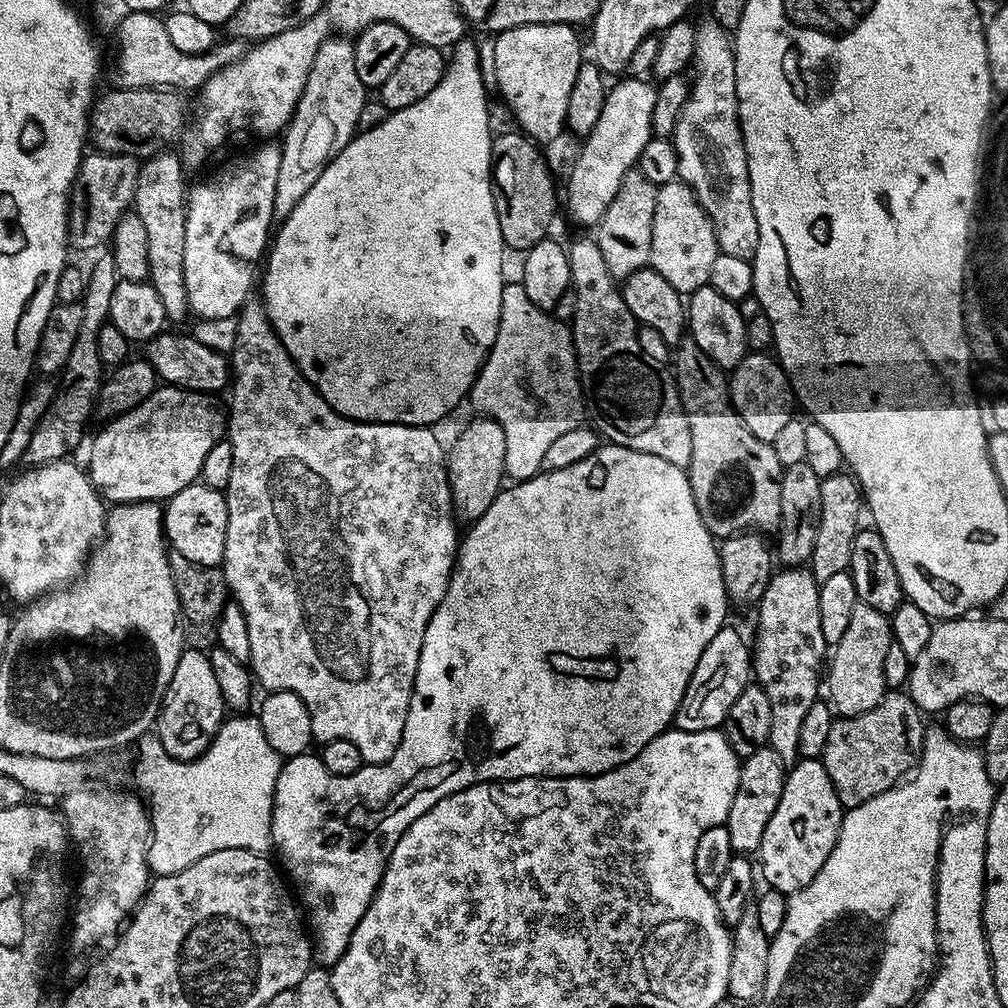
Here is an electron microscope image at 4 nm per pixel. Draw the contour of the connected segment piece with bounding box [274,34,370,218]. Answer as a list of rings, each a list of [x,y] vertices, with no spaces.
[[[343,35],[330,36],[322,46],[318,46],[318,54],[314,56],[314,66],[310,66],[310,78],[306,78],[306,86],[302,90],[302,98],[298,98],[298,106],[290,118],[288,127],[282,133],[280,144],[280,161],[278,162],[278,186],[274,186],[274,217],[283,218],[298,206],[306,190],[318,182],[318,174],[322,174],[325,166],[331,162],[346,145],[357,135],[359,116],[370,100],[369,89],[364,87],[362,78],[358,78],[358,69],[354,67],[355,43]]]

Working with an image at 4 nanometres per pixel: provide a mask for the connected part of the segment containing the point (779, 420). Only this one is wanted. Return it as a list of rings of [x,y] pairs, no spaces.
[[[752,352],[742,363],[730,372],[732,404],[740,420],[754,434],[754,438],[771,441],[786,427],[786,422],[794,419],[794,397],[788,375],[780,367],[779,360],[762,352]]]

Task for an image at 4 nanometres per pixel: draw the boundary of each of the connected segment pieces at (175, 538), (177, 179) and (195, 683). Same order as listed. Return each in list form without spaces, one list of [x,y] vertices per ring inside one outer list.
[[[199,482],[178,490],[163,505],[164,534],[171,551],[198,562],[198,566],[211,568],[223,565],[226,550],[226,522],[228,498],[219,488],[211,488]]]
[[[172,150],[156,152],[141,163],[138,186],[132,199],[134,210],[138,218],[142,218],[148,235],[150,274],[147,281],[154,286],[154,290],[158,290],[158,298],[162,298],[162,306],[172,322],[189,319],[190,316],[186,298],[186,270],[182,270],[186,255],[189,189],[184,188],[184,168],[174,153]]]
[[[185,647],[184,653],[178,658],[178,666],[174,666],[174,678],[170,678],[170,686],[166,686],[166,694],[160,703],[154,735],[162,742],[166,754],[174,759],[197,760],[208,749],[225,719],[222,690],[218,690],[208,652]]]

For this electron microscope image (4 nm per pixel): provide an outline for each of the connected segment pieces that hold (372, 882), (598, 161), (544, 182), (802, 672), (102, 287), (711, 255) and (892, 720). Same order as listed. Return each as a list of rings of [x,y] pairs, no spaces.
[[[608,442],[596,448],[594,454],[582,458],[582,462],[574,462],[574,466],[553,472],[541,471],[508,487],[490,502],[486,514],[471,521],[469,528],[472,529],[465,536],[463,533],[459,541],[448,589],[426,626],[410,710],[398,750],[394,750],[385,764],[364,764],[354,776],[330,775],[316,754],[289,756],[280,765],[272,807],[272,848],[280,855],[279,863],[282,868],[284,863],[283,871],[306,913],[312,955],[317,965],[334,965],[346,954],[352,931],[362,922],[362,914],[366,914],[374,890],[380,887],[389,851],[396,840],[402,838],[405,829],[422,818],[430,806],[475,784],[525,780],[531,776],[597,776],[630,762],[655,736],[673,727],[682,694],[686,694],[686,686],[694,674],[694,666],[698,666],[698,658],[702,658],[702,650],[706,650],[710,638],[725,627],[730,601],[724,589],[720,550],[706,530],[698,506],[694,506],[694,494],[685,469],[654,458],[654,454],[642,454]]]
[[[620,78],[616,85],[607,89],[602,106],[602,114],[598,114],[598,122],[588,136],[583,137],[580,157],[572,164],[572,173],[568,176],[568,212],[580,224],[595,226],[606,214],[606,206],[614,202],[614,194],[618,194],[618,186],[622,186],[622,178],[628,171],[636,168],[636,160],[642,154],[646,142],[652,139],[652,115],[654,114],[654,98],[657,85],[648,78]]]
[[[519,131],[504,132],[492,141],[492,193],[494,206],[498,214],[498,230],[502,230],[505,249],[512,248],[517,254],[523,254],[529,247],[549,235],[548,227],[556,216],[556,184],[552,181],[552,172],[546,161],[540,157],[535,143]]]
[[[781,567],[773,571],[755,609],[756,644],[754,640],[751,649],[752,676],[755,683],[766,690],[766,698],[770,698],[768,747],[782,758],[786,766],[795,764],[800,756],[798,734],[802,731],[802,721],[818,699],[819,692],[816,691],[822,688],[822,661],[826,656],[826,645],[818,615],[819,593],[820,581],[814,578],[811,567]]]
[[[104,254],[92,269],[87,269],[86,275],[86,290],[79,301],[82,306],[82,330],[78,334],[78,342],[74,342],[74,347],[70,350],[68,367],[63,369],[59,377],[60,385],[55,385],[50,406],[38,422],[34,434],[30,436],[30,446],[26,446],[24,451],[23,463],[28,466],[49,464],[72,454],[68,452],[79,446],[80,439],[84,436],[84,427],[87,426],[92,412],[94,416],[98,408],[100,385],[106,379],[106,365],[99,358],[96,338],[100,328],[109,323],[110,294],[114,294],[118,279],[111,255]]]
[[[679,178],[659,185],[654,202],[654,230],[650,238],[650,267],[662,274],[674,290],[691,294],[707,285],[710,266],[719,252],[714,226],[706,210],[702,210],[694,190],[690,190],[690,186]]]
[[[904,690],[889,691],[882,702],[878,702],[874,710],[866,710],[866,714],[833,719],[822,759],[845,809],[857,808],[862,802],[870,802],[870,798],[878,798],[878,794],[895,788],[915,769],[924,749],[924,720],[925,713]]]

